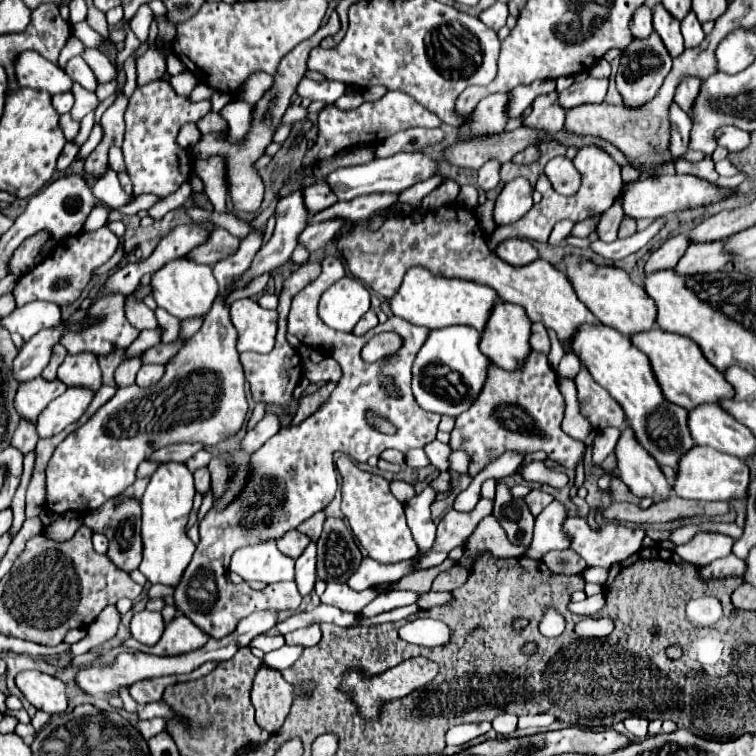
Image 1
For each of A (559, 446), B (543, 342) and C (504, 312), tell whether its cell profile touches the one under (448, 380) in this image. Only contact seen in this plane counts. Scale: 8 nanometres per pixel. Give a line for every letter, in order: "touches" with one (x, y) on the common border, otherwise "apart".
A: touches (477, 394)
B: apart
C: touches (481, 350)

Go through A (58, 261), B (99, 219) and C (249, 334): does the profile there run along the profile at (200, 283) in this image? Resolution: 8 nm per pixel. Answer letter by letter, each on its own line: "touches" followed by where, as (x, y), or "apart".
A: apart
B: apart
C: apart

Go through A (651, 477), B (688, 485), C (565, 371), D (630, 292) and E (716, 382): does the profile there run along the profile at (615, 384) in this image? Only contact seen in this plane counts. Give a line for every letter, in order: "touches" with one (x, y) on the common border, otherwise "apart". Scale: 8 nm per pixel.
A: touches (642, 445)
B: touches (683, 454)
C: touches (575, 356)
D: touches (613, 328)
E: touches (654, 375)

